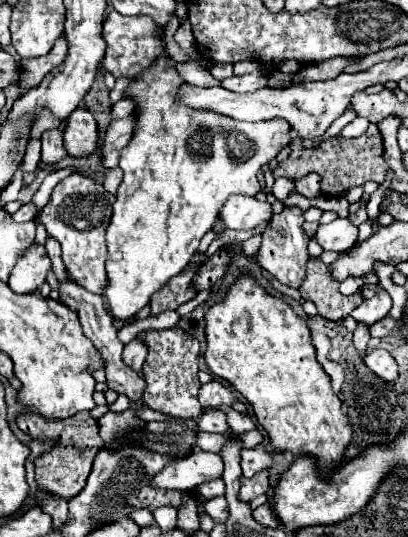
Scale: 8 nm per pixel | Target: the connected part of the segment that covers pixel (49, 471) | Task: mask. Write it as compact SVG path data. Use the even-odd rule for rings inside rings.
M77 412L75 416L59 422L49 422L37 414L21 414L17 418L17 426L27 432L33 438L57 438L59 442L45 454L35 460L35 480L43 492L49 492L53 496L61 496L63 500L71 500L81 492L85 486L85 480L91 472L93 460L97 450L103 446L103 440L99 438L99 426L97 420L91 418L89 412Z

